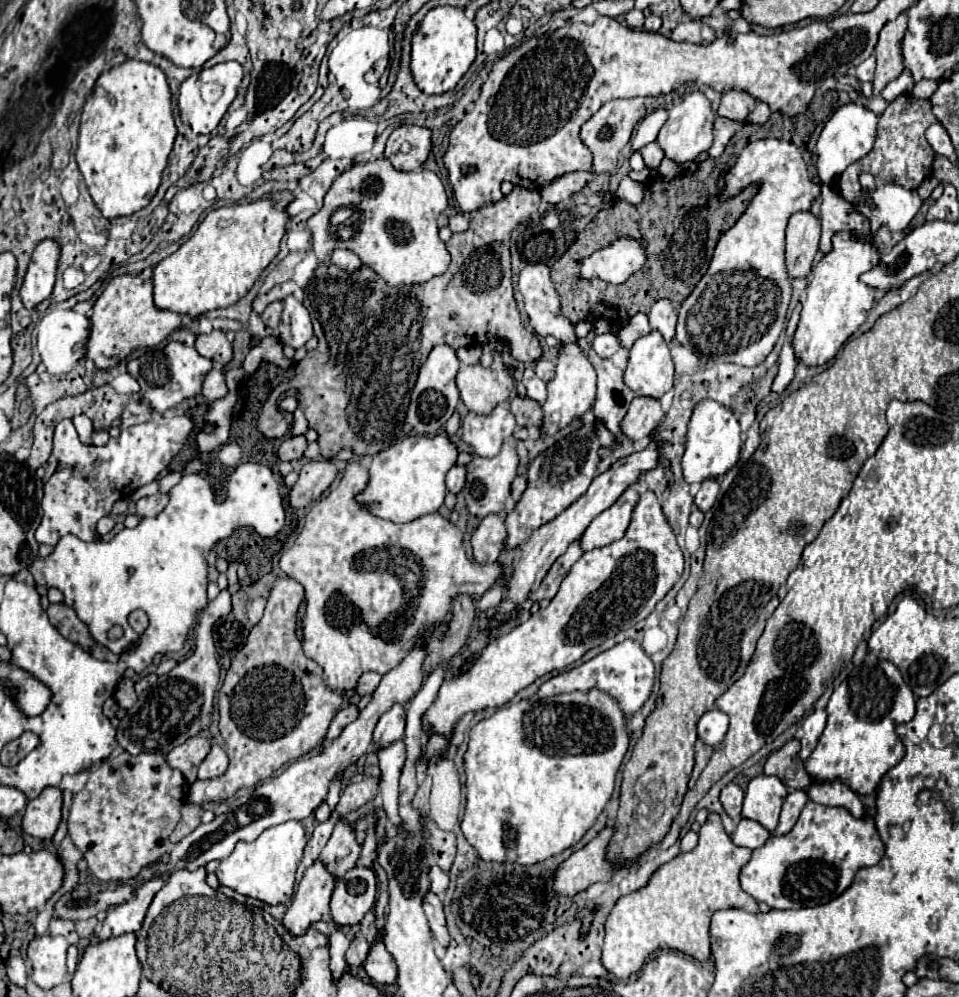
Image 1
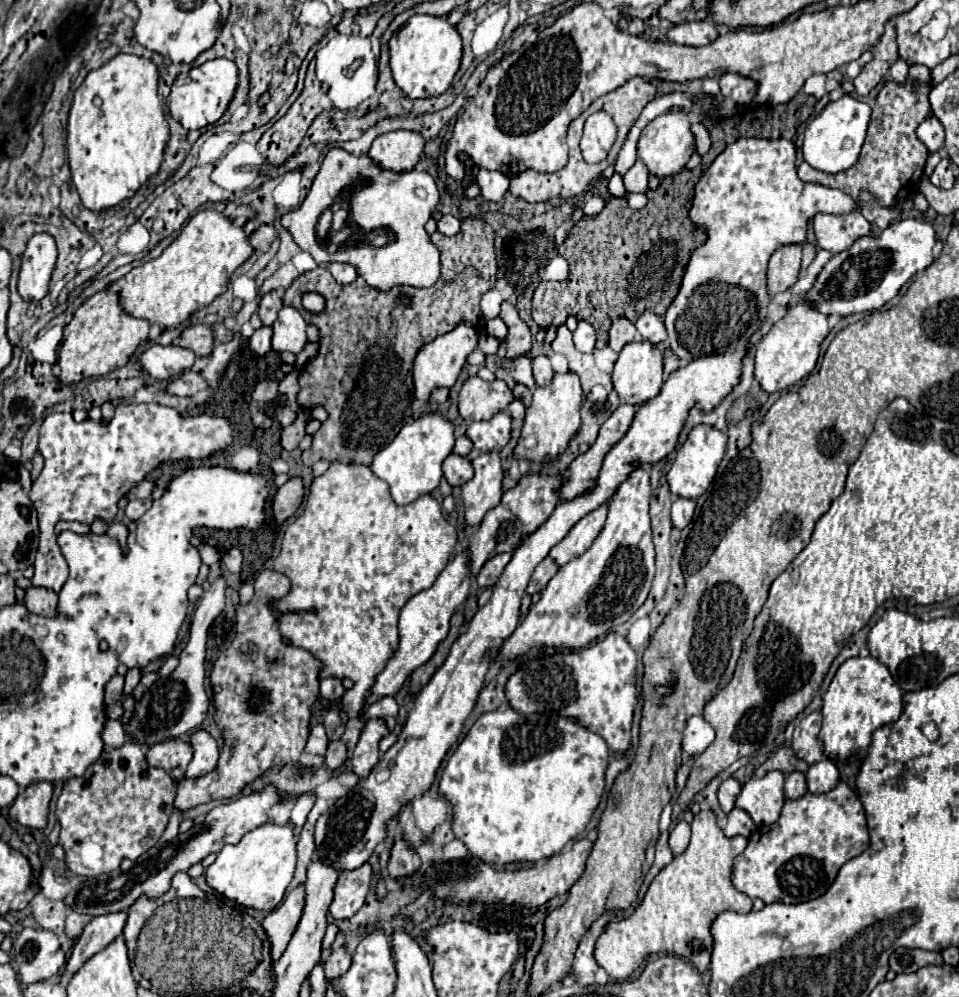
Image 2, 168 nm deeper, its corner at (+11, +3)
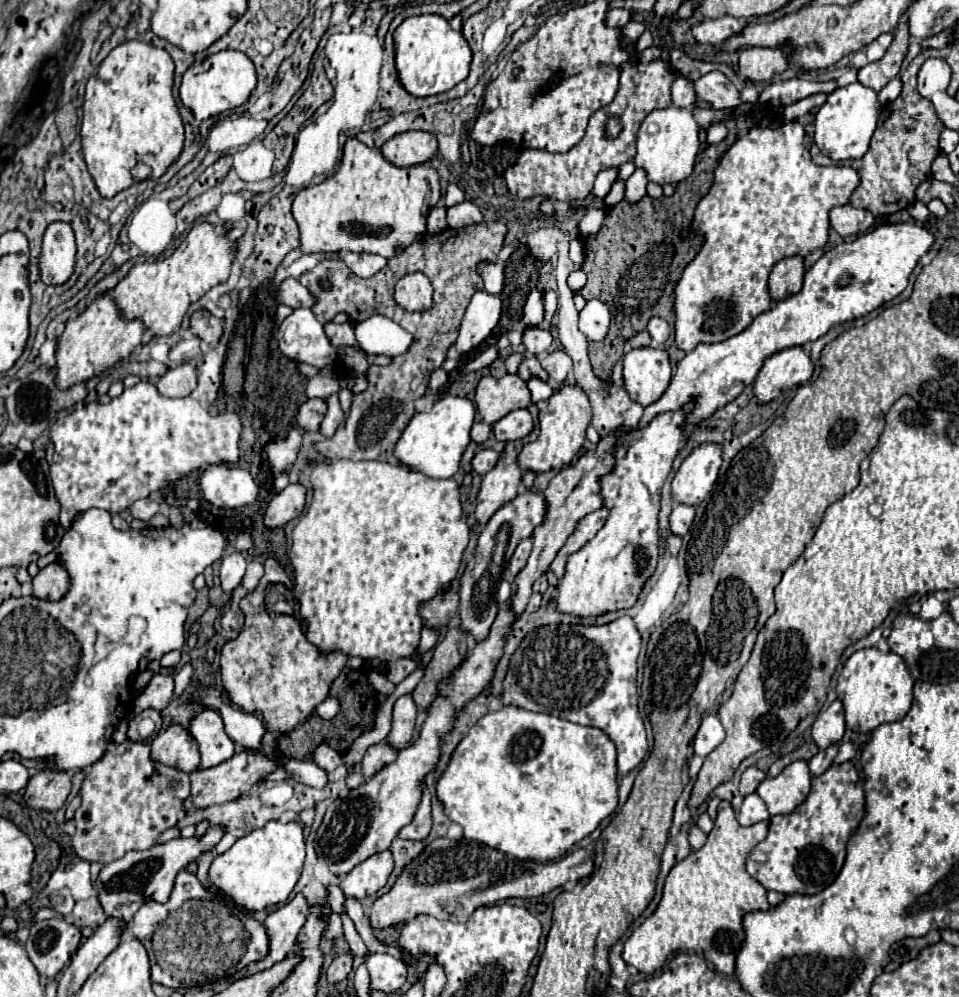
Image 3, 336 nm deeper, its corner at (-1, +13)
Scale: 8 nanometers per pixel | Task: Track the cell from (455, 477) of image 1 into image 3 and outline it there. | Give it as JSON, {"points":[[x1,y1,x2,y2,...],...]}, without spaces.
{"points":[[480,449,476,455,474,455,474,459,472,459,472,469,478,473,478,475,484,475,484,473,488,473,494,465,496,465,496,461,498,461,498,453,496,451,492,451,492,449]]}

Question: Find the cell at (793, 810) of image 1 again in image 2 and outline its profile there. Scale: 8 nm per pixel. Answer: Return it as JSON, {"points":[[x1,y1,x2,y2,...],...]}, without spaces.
{"points":[[794,771,786,777,786,785,784,785,784,791,786,791,786,797,788,799,798,799,800,795,804,795,808,791,806,787,806,775,800,773,800,771]]}

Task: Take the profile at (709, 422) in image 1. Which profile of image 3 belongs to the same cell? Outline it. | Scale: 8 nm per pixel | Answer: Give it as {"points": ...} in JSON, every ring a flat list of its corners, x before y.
{"points":[[704,443,692,449,672,479,674,501,696,507,712,491,720,465,722,445]]}

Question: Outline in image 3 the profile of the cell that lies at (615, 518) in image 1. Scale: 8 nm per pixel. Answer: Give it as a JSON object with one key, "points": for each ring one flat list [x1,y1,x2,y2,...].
{"points":[[602,507,602,509,594,511,594,513,588,513,584,519,580,519,580,523,576,525,574,533,568,537,566,545,558,551,556,559,554,559,552,565,550,565,550,571,552,571,558,579,564,575,568,557,570,557,574,551,578,551,580,547,584,547,584,545,586,545,586,543,588,543,588,541,602,529,606,517,608,517,608,509]]}

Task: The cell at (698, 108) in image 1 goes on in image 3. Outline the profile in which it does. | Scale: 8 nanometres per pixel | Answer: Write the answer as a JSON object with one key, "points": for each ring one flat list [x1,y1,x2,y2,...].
{"points":[[670,105,666,109,652,111,640,125,638,141,636,141,636,167,642,167,648,175,648,181,654,181,658,185,664,183,678,183,686,179,692,169,696,155,700,151,700,137,698,137,698,123,694,119,692,107,676,107]]}

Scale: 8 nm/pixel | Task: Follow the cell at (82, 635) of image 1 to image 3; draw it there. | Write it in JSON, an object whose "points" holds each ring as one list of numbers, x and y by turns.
{"points":[[50,563,48,567,40,569,40,573,32,579,32,587,34,587,34,597,38,599,60,601,70,587,68,571,58,563]]}

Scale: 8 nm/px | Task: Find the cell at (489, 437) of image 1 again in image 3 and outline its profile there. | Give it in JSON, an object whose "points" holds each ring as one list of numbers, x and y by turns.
{"points":[[514,409,500,421,492,425,492,431,498,441,512,441,512,439,522,439,532,431,532,415,528,409]]}

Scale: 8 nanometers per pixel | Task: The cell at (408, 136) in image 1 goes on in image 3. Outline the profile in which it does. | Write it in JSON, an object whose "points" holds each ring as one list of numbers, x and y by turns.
{"points":[[406,131,406,133,398,133,392,139,388,139,380,151,390,163,398,167,408,167,408,165,430,161,436,149,438,149,438,141,434,133]]}

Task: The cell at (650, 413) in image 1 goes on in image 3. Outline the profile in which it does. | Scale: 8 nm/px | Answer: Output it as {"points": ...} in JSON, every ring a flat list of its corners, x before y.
{"points":[[620,427,616,429,616,433,610,433,608,437,602,437,600,443,596,445,598,453,590,455,590,453,584,453,576,463,564,467,548,485,548,489,544,491,544,497,546,497,546,503,548,503,548,511,546,511,546,519,542,525,538,525,534,529,534,545,532,545,532,553,530,553,530,559,528,559,528,565,518,573,516,577,516,589,514,589,514,595,512,595,512,607,516,613,522,613,526,609,526,603,532,595,532,583,548,571,550,563,554,561,556,553,560,551,560,547,568,541,568,537,574,533,574,527,576,523,586,517,588,513,600,509,604,505,604,499,600,497,600,477,604,477,604,473,608,473,608,469,612,469,612,445,616,445,616,437,620,437,620,433,628,433,628,429,634,429,634,427]]}

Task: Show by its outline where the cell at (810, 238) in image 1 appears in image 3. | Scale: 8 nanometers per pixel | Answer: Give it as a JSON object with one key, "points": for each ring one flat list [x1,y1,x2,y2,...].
{"points":[[792,255,792,257,778,261,768,281,770,297,774,301,782,301,784,297,798,293,802,285,802,277,804,277,804,257,802,255]]}

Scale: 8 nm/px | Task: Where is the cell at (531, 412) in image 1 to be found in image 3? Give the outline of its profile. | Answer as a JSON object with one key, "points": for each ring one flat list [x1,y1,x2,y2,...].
{"points":[[530,355,522,361,522,365,520,365,520,369,518,369,518,375,520,375,524,381,530,381,532,377,538,377,538,379,542,379,542,381,548,381,548,373,540,367,538,357,530,357]]}

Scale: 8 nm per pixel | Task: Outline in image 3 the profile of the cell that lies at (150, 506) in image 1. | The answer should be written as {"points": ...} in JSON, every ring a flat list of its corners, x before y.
{"points":[[140,499,130,507,130,513,134,519,142,519,148,521,152,515,156,515,160,511,160,503,152,501,152,499]]}

